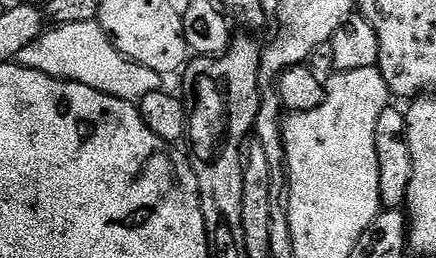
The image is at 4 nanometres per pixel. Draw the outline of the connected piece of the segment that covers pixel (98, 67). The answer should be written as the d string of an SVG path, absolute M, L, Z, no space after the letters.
M96 21L54 25L43 30L42 35L32 41L32 45L20 49L16 62L19 67L36 69L54 79L83 83L88 85L88 89L108 93L132 104L137 104L139 99L148 97L148 93L156 93L164 87L163 76L158 75L156 69L148 69L148 65L140 65L120 53L108 33L104 33L104 29Z

